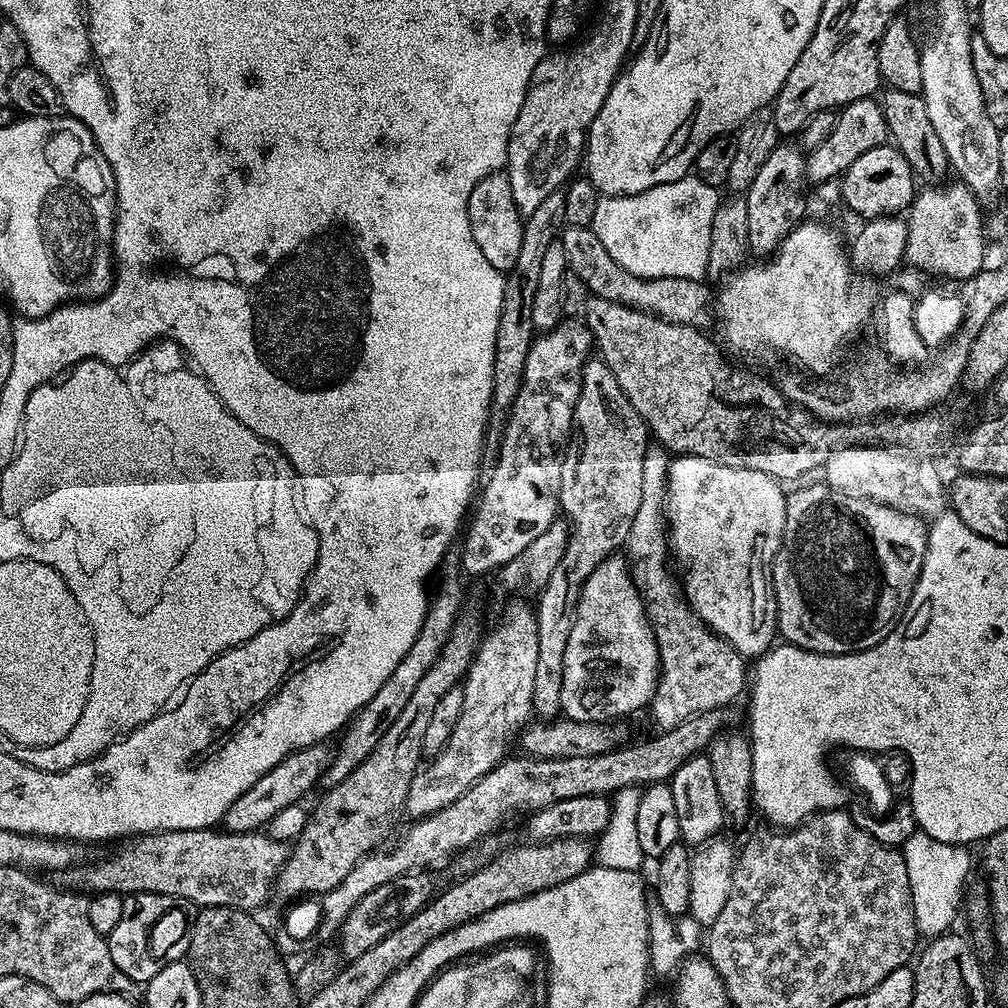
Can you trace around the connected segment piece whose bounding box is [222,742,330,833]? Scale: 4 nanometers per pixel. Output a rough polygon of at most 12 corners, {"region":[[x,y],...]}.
{"region":[[327,743],[284,757],[226,810],[223,831],[267,829],[321,783]]}

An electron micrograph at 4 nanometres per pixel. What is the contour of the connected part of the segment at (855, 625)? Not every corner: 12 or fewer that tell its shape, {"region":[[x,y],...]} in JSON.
{"region":[[827,482],[786,496],[770,565],[787,643],[885,640],[929,525]]}

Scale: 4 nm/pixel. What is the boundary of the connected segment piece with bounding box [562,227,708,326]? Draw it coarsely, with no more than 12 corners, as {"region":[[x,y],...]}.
{"region":[[591,227],[563,229],[571,275],[593,297],[703,325],[699,280],[644,280],[606,252]]}

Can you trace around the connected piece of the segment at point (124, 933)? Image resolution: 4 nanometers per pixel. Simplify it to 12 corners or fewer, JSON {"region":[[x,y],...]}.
{"region":[[129,895],[106,937],[114,966],[144,986],[183,961],[197,905]]}

